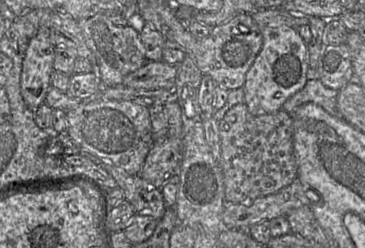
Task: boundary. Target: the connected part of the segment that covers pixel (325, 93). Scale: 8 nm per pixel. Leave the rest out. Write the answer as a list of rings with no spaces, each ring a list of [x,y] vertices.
[[[308,79],[300,91],[285,101],[282,109],[291,114],[302,104],[311,102],[321,106],[329,114],[342,118],[337,109],[337,95],[337,90],[328,88],[320,79]]]

